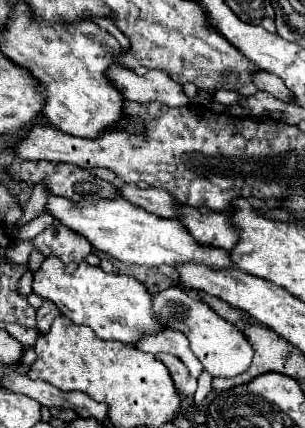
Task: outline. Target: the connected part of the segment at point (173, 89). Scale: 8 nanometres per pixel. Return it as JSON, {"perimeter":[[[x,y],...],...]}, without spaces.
{"perimeter":[[[110,65],[106,69],[106,79],[120,89],[126,101],[150,103],[160,101],[168,107],[184,107],[188,105],[188,97],[182,91],[182,85],[170,79],[164,71],[150,71],[146,75],[134,75],[134,71],[126,71],[124,67]]]}

